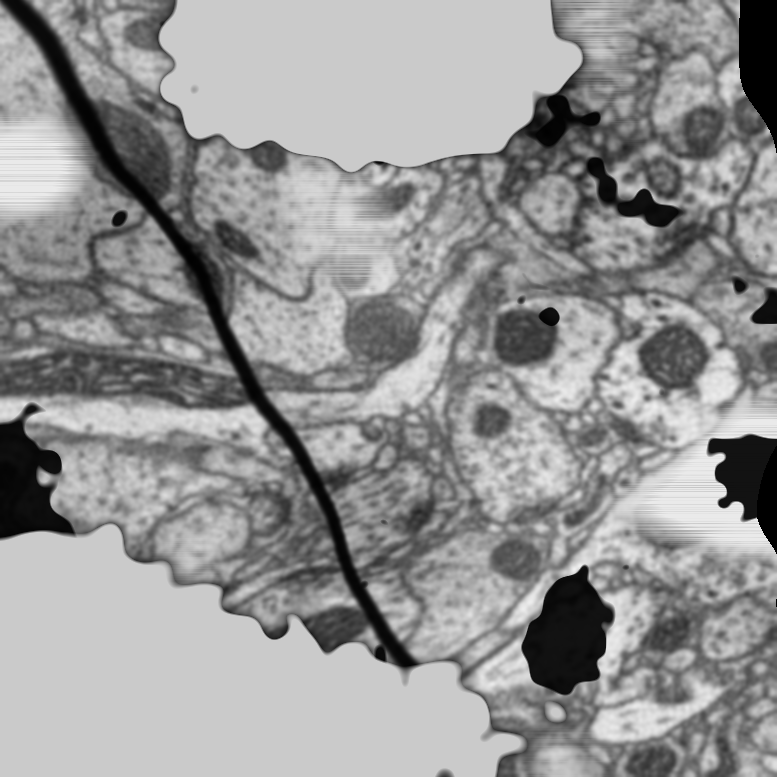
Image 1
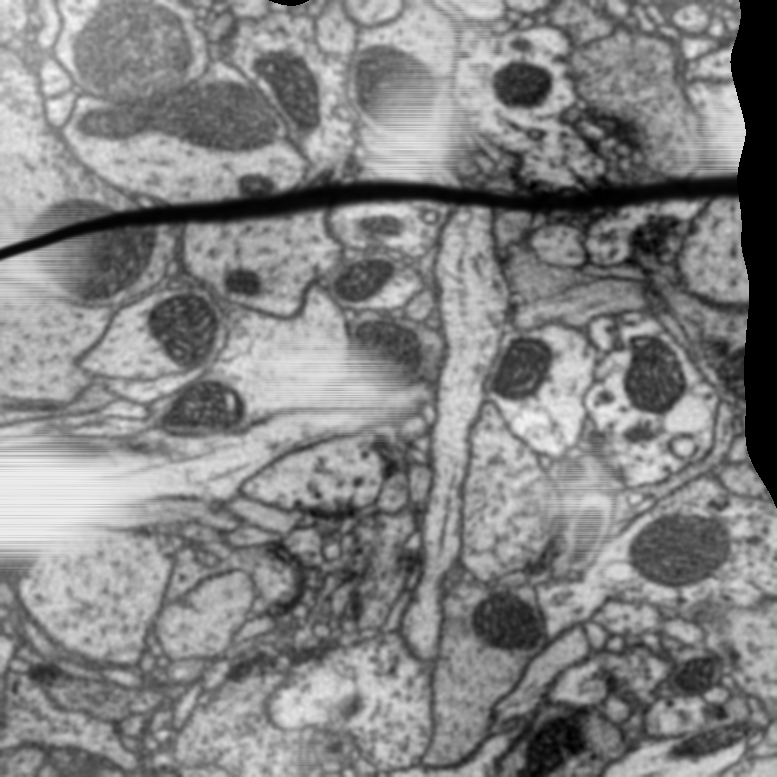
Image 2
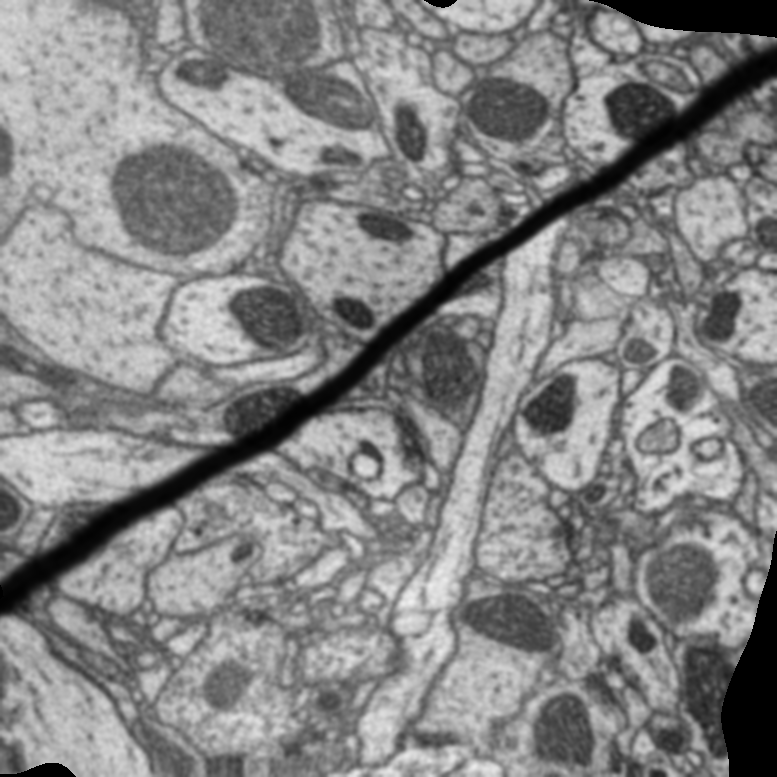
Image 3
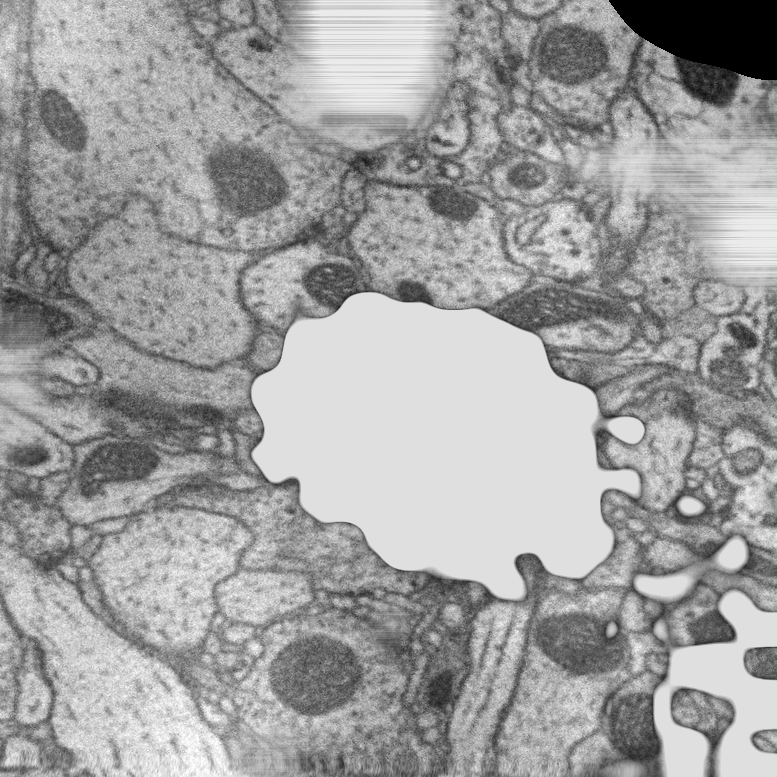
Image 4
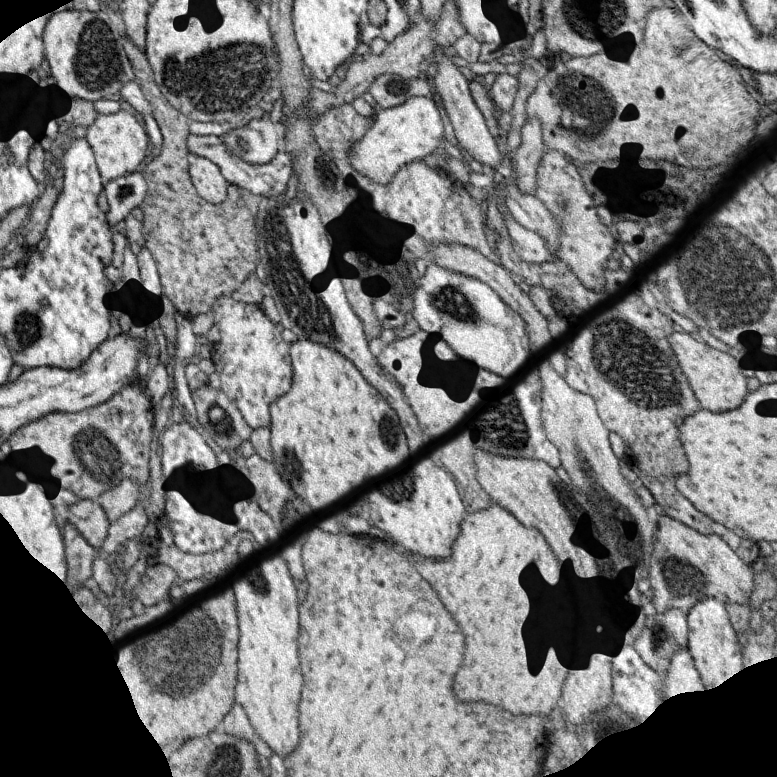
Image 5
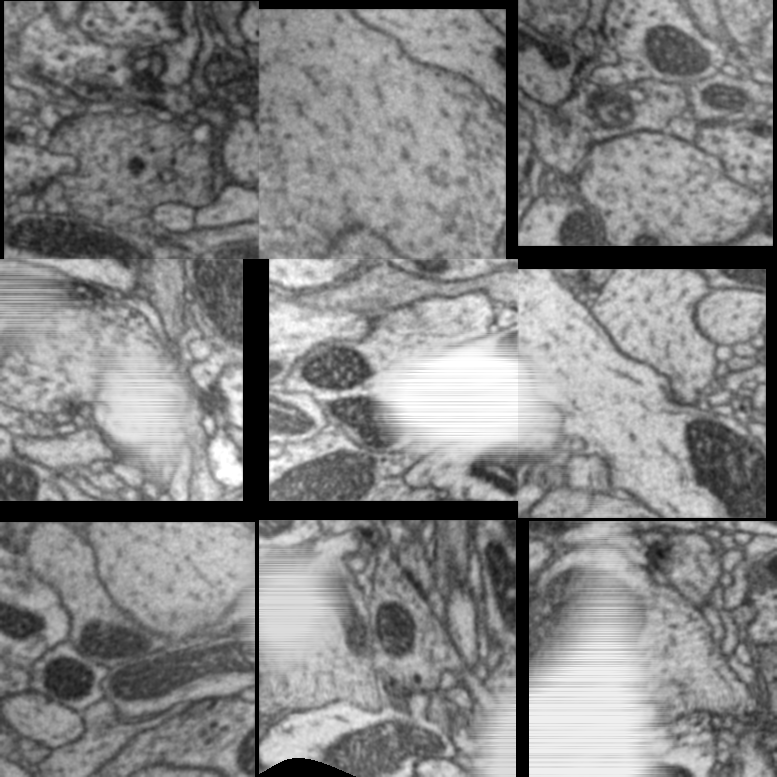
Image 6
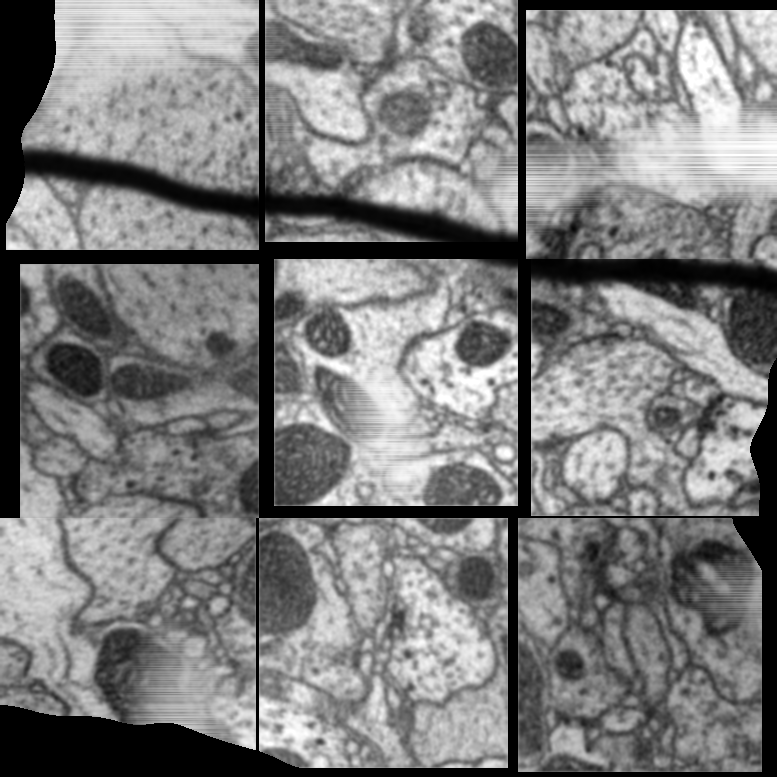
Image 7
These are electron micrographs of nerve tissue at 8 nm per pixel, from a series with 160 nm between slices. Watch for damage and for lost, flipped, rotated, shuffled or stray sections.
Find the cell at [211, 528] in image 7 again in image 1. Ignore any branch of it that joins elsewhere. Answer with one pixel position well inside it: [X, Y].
[208, 533]

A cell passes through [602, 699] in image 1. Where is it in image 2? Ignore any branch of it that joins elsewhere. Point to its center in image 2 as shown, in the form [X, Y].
[674, 715]

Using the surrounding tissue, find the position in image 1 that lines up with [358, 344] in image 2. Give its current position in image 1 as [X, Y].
[363, 334]

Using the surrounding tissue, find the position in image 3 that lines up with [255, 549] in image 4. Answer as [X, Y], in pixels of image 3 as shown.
[178, 541]

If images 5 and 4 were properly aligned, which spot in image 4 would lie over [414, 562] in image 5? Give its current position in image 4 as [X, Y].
[267, 253]

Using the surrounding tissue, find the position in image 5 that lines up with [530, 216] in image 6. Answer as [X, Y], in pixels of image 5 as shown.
[397, 529]

